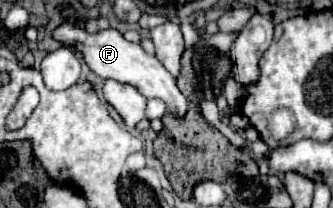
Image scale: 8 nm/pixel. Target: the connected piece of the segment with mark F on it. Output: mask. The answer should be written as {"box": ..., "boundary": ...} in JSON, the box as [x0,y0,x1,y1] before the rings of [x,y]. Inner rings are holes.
{"box":[52,22,188,118],"boundary":[[[62,22],[60,26],[54,28],[52,38],[64,46],[72,46],[76,52],[80,52],[80,56],[84,58],[84,62],[88,64],[88,68],[102,76],[102,78],[112,78],[124,84],[132,84],[134,88],[138,88],[146,98],[160,98],[166,102],[166,106],[178,116],[182,118],[188,110],[188,100],[186,96],[176,88],[176,80],[172,78],[172,74],[158,62],[156,56],[146,54],[142,50],[140,44],[128,42],[118,30],[114,28],[106,28],[100,32],[90,34],[88,30],[84,30],[78,24],[72,22]]]}

